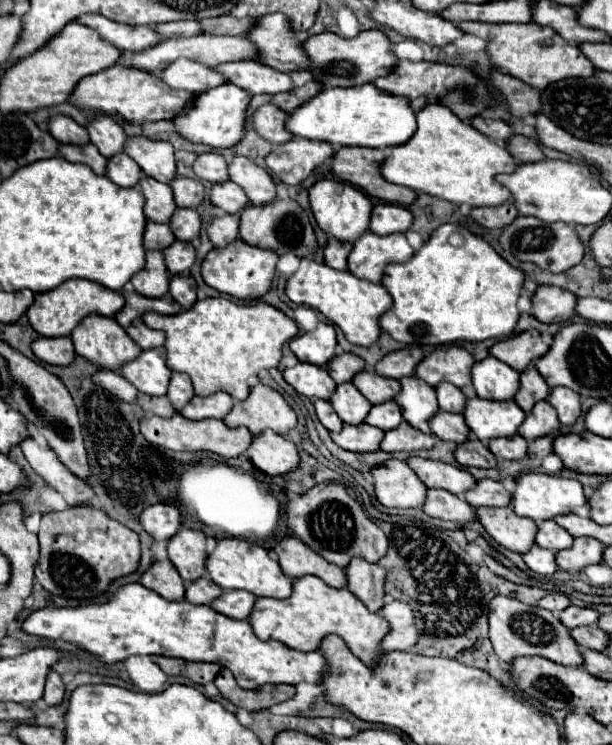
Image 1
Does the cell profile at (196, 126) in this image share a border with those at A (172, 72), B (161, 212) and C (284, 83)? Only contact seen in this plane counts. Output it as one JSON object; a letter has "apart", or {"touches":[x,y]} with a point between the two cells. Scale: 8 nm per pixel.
{"A":{"touches":[211,88]},"B":"apart","C":{"touches":[240,86]}}

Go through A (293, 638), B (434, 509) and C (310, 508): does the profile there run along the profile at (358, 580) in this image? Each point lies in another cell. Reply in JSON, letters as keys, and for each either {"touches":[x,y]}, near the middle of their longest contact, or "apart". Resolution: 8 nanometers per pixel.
{"A":{"touches":[361,600]},"B":"apart","C":{"touches":[362,558]}}

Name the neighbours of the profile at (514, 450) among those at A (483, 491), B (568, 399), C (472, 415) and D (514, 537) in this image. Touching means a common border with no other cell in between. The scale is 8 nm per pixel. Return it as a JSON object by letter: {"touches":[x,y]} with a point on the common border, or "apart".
{"A":"apart","B":"apart","C":{"touches":[502,436]},"D":"apart"}

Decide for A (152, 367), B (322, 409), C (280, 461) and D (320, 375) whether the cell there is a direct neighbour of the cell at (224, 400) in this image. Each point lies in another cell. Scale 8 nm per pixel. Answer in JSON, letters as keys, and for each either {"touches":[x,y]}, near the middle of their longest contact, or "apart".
{"A":"apart","B":"apart","C":"apart","D":"apart"}

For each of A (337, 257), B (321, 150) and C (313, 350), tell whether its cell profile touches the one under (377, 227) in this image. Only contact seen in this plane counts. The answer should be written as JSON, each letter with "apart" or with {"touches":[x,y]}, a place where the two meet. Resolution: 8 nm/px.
{"A":"apart","B":"apart","C":"apart"}

